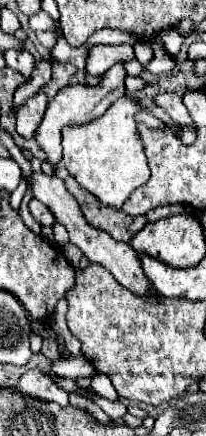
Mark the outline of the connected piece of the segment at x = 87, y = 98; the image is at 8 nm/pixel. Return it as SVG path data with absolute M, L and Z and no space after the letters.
M118 61L116 65L112 65L112 67L100 77L100 83L98 83L98 85L94 85L94 87L92 87L92 85L68 85L68 87L60 89L60 91L56 93L56 97L48 103L46 115L44 115L44 119L42 119L42 123L40 123L40 127L38 127L38 133L36 133L36 141L38 141L38 145L46 151L48 161L50 161L52 165L56 165L56 163L60 161L60 157L62 157L62 145L60 145L60 141L62 141L62 129L64 129L66 125L84 125L84 123L92 121L92 119L98 119L100 115L104 115L104 113L108 111L108 107L110 107L116 99L120 99L120 97L124 95L124 91L126 91L126 87L124 87L124 77L126 77L126 73L124 73L124 63Z

